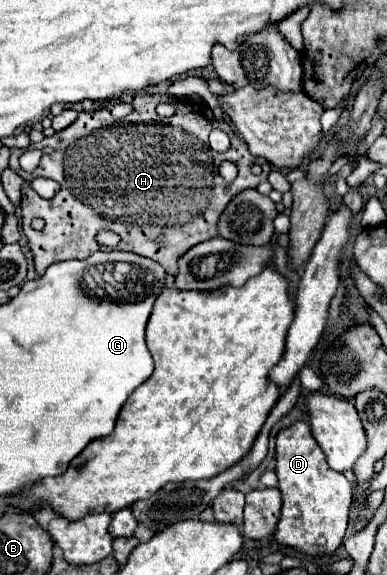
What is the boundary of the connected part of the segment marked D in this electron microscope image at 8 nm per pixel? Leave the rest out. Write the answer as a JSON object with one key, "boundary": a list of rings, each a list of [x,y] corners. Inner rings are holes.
{"boundary":[[[299,420],[279,432],[277,476],[283,506],[277,528],[273,532],[273,542],[313,558],[333,554],[345,536],[349,506],[353,502],[353,486],[343,474],[327,466],[325,454],[315,442],[311,426],[305,420]]]}

